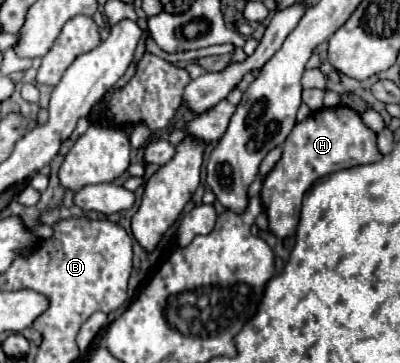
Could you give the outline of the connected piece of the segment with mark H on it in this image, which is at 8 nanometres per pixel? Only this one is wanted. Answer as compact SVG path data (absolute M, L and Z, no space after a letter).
M346 106L320 108L304 122L298 122L284 142L284 154L272 172L264 178L262 204L268 214L268 230L278 238L292 238L300 220L304 192L322 176L336 170L378 162L382 154L376 148L376 134L364 126L360 114Z

